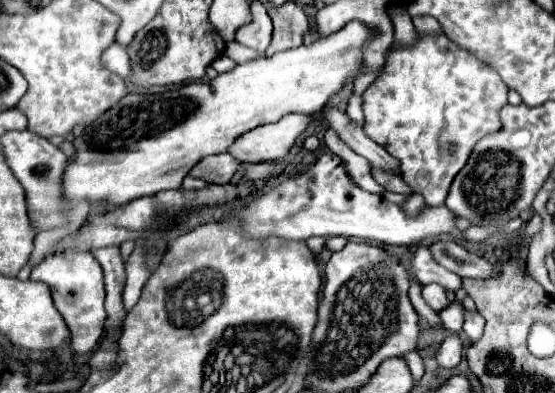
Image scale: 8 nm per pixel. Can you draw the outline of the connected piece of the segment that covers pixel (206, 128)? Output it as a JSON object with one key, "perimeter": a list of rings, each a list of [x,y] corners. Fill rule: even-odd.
{"perimeter":[[[350,20],[342,30],[318,38],[310,46],[278,52],[270,58],[262,56],[246,64],[238,64],[232,72],[218,74],[212,82],[192,82],[180,90],[162,94],[128,94],[116,106],[106,110],[92,122],[84,136],[74,140],[76,158],[64,170],[64,194],[72,202],[88,198],[90,202],[108,200],[116,206],[134,198],[154,196],[162,190],[180,188],[192,166],[210,154],[226,152],[228,146],[244,132],[278,122],[286,114],[314,114],[322,110],[328,98],[338,92],[346,80],[352,80],[360,70],[362,44],[372,30],[358,20]]]}

